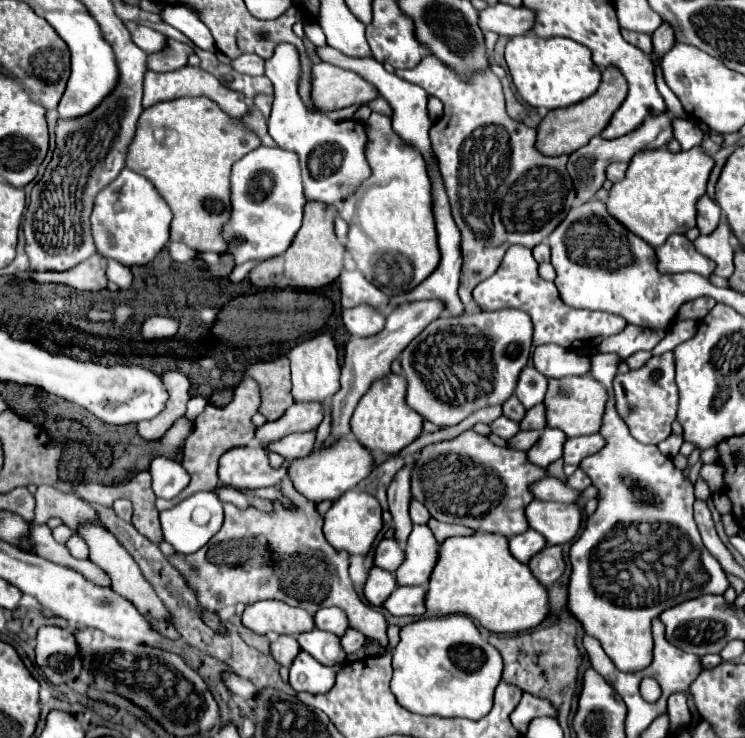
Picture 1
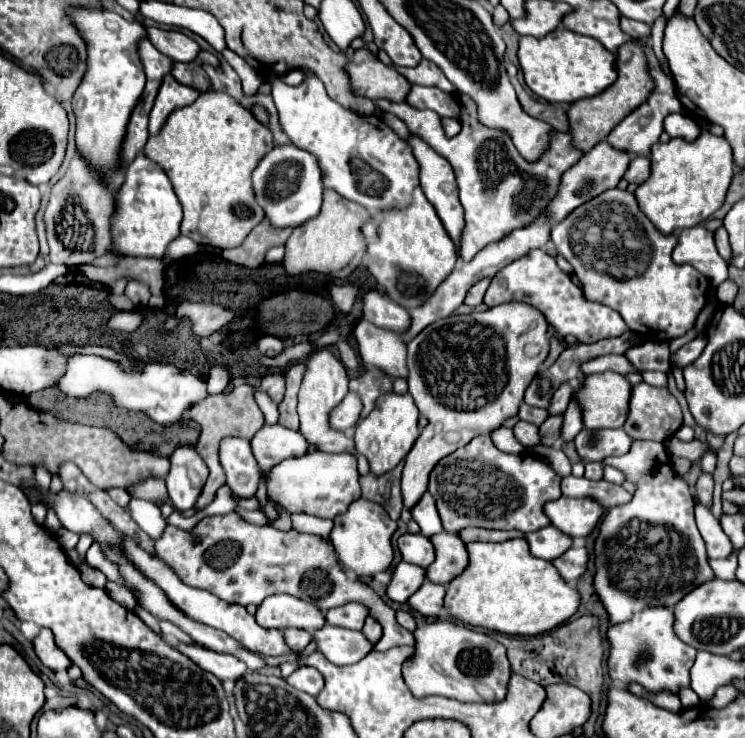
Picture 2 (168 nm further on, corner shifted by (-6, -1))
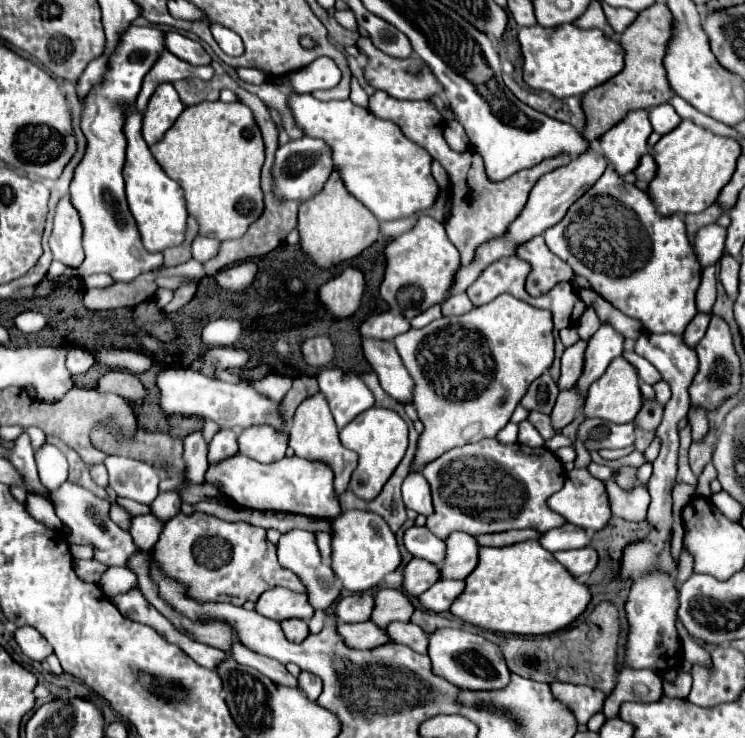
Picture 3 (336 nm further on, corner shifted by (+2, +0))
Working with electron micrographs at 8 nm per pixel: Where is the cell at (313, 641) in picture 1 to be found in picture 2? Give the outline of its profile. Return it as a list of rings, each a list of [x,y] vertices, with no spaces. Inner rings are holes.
[[[324,625],[318,629],[314,639],[318,643],[318,651],[324,653],[324,657],[334,665],[358,663],[374,649],[374,643],[368,641],[362,631],[350,631],[334,625]]]

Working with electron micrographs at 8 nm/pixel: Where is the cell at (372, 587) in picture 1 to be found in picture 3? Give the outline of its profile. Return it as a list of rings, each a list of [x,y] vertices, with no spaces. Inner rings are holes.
[[[412,558],[406,566],[404,566],[404,580],[402,580],[402,592],[408,596],[420,596],[424,590],[428,590],[436,580],[440,578],[438,574],[438,566],[420,560],[420,558]]]

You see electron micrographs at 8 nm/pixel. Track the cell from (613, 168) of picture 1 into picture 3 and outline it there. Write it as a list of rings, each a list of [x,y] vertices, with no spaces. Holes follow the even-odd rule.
[[[644,154],[642,160],[638,162],[638,168],[634,170],[634,176],[636,180],[642,180],[642,182],[650,182],[654,178],[654,172],[656,172],[656,164],[654,164],[654,158],[650,154]]]

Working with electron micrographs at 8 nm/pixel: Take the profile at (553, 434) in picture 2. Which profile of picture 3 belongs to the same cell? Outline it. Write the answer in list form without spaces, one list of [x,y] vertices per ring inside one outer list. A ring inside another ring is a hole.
[[[574,388],[562,390],[558,394],[558,400],[556,400],[554,410],[550,414],[550,420],[554,424],[554,430],[560,432],[566,424],[570,424],[574,420],[574,416],[576,416],[578,408],[582,408],[582,406],[584,406],[584,398]]]

